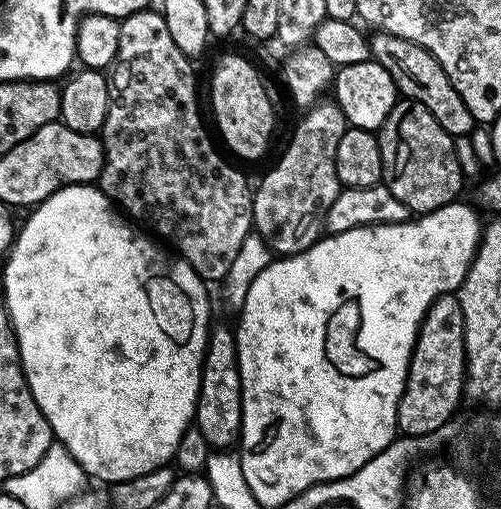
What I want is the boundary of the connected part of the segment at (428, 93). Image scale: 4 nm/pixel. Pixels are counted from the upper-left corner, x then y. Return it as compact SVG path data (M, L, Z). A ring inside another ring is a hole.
M375 32L372 35L369 38L371 58L380 62L393 76L396 91L402 97L412 98L425 104L425 108L429 108L429 112L433 112L437 124L441 124L441 128L445 128L445 132L449 132L453 136L460 136L459 134L467 136L476 129L477 123L474 116L465 108L465 104L461 100L457 88L453 88L449 76L445 76L445 68L441 68L441 64L437 64L437 60L431 53L409 40L401 40L392 34Z

